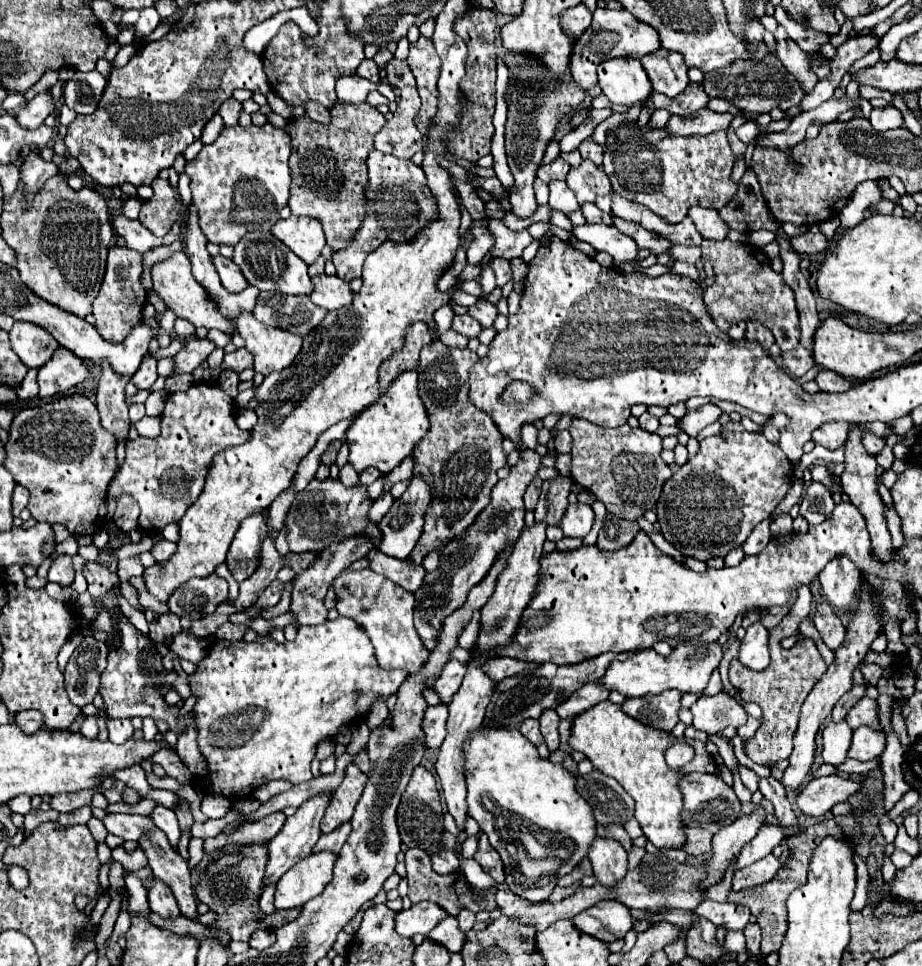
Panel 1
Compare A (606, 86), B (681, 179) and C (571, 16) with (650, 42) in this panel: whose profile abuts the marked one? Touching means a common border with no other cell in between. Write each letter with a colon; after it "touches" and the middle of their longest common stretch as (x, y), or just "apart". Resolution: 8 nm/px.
A: touches (611, 58)
B: apart
C: touches (589, 26)

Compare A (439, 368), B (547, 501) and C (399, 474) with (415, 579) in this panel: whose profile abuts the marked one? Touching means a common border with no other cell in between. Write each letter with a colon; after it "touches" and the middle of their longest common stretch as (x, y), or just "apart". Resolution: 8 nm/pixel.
A: touches (413, 562)
B: apart
C: apart

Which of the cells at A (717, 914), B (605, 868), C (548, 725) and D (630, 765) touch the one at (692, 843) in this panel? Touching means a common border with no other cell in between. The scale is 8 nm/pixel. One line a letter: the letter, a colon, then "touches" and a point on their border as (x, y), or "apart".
A: apart
B: apart
C: apart
D: touches (685, 837)

